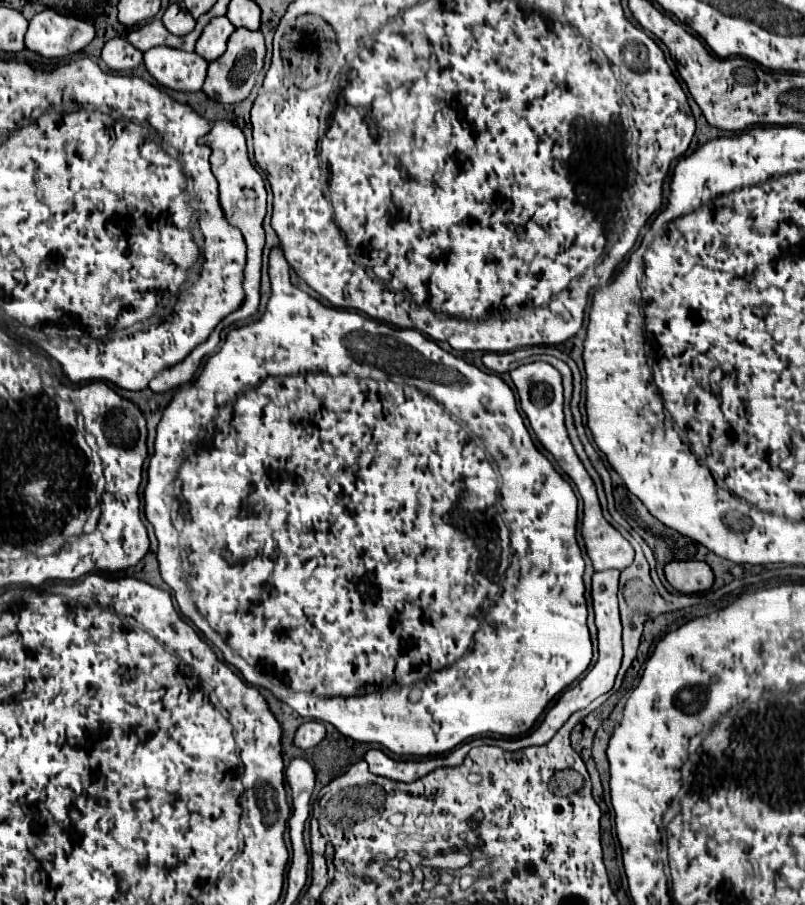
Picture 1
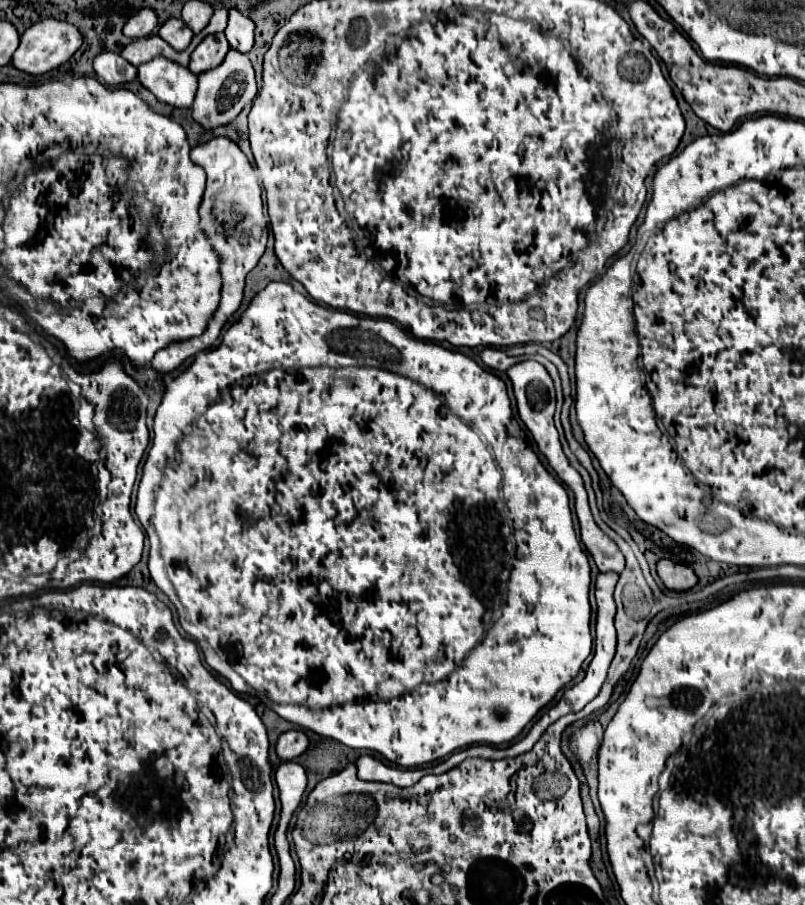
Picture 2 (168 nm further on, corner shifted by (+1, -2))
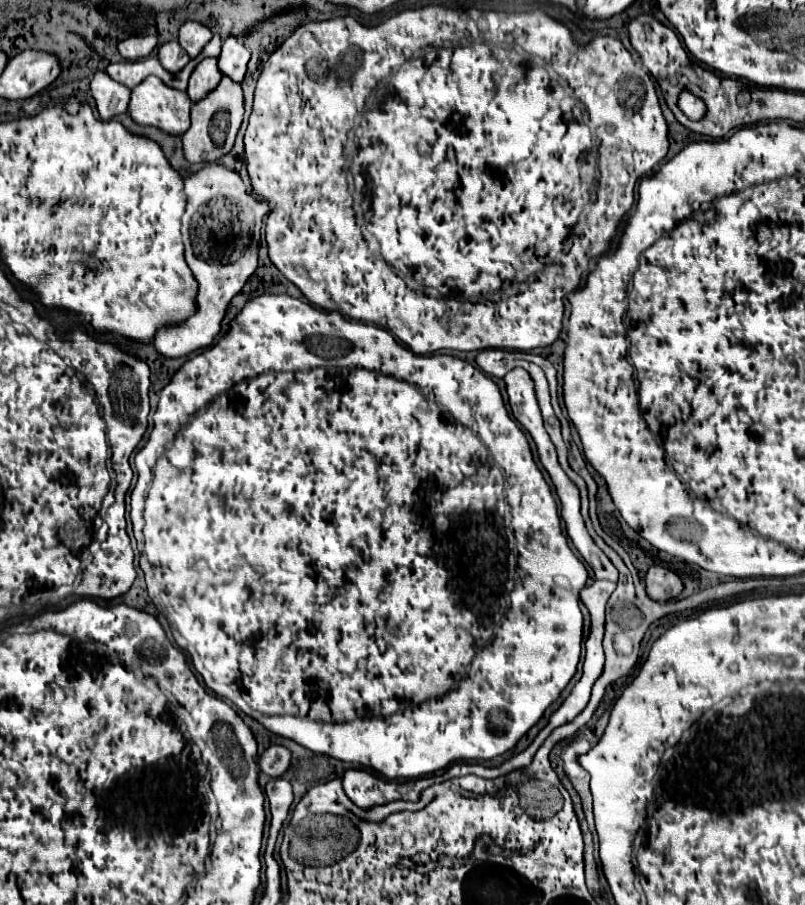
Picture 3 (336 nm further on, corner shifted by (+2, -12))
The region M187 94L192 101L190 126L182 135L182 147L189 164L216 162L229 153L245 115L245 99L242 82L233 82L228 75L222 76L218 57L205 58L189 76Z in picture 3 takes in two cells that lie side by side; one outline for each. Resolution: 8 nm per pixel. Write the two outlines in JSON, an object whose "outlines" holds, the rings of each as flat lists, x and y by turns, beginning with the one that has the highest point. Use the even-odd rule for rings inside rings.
{"outlines":[[[218,57,205,58,192,71,189,76,187,94,192,102,199,101,212,89,217,87,222,73,218,67]],[[228,75,221,76,215,89,205,98,192,102,190,126,182,135,182,147,189,164,216,162,229,153,245,115,245,99,242,82,233,82]]]}

